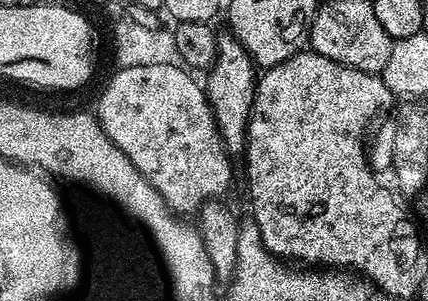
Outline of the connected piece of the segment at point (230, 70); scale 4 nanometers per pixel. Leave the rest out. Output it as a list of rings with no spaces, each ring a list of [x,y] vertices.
[[[225,35],[216,42],[216,58],[212,60],[206,76],[208,82],[205,80],[202,88],[208,106],[212,109],[212,118],[216,121],[220,140],[229,154],[243,154],[244,142],[248,135],[248,115],[256,94],[257,70],[249,59],[248,52],[236,42],[235,37]]]

